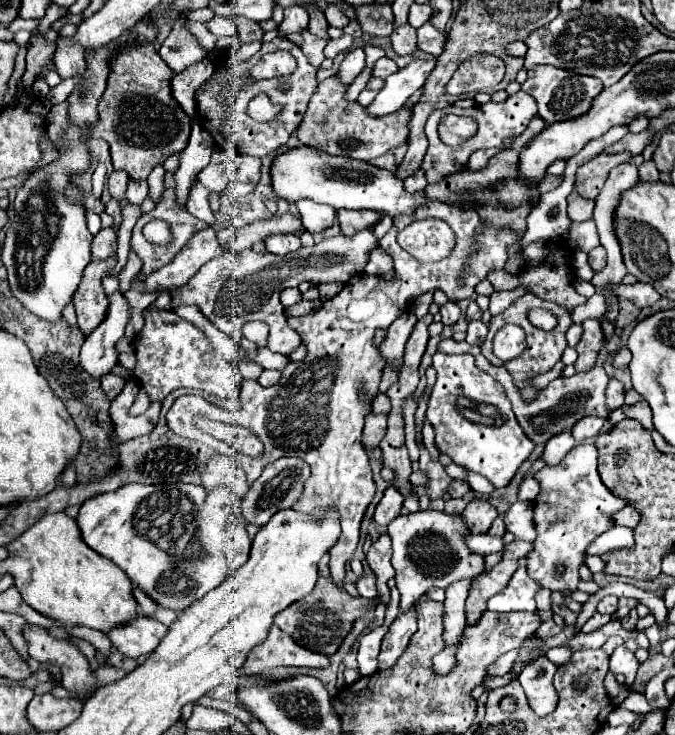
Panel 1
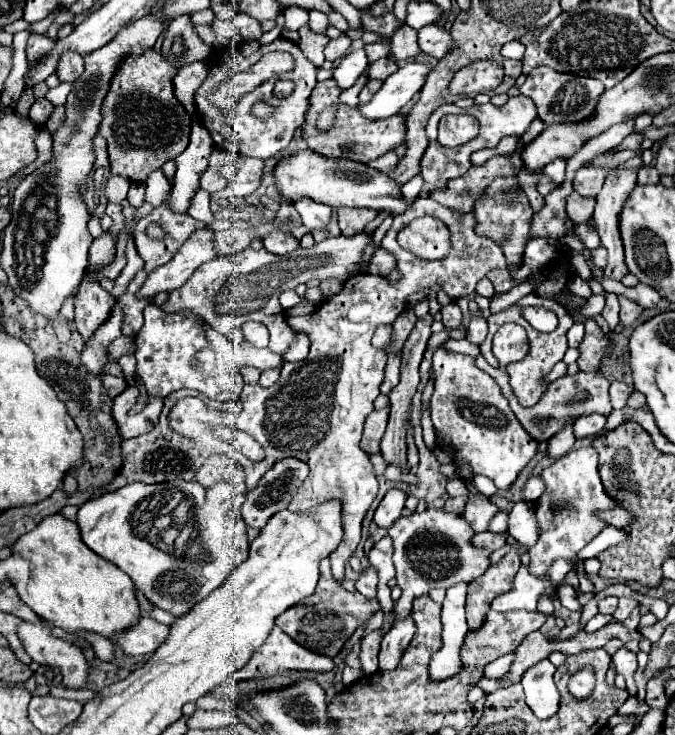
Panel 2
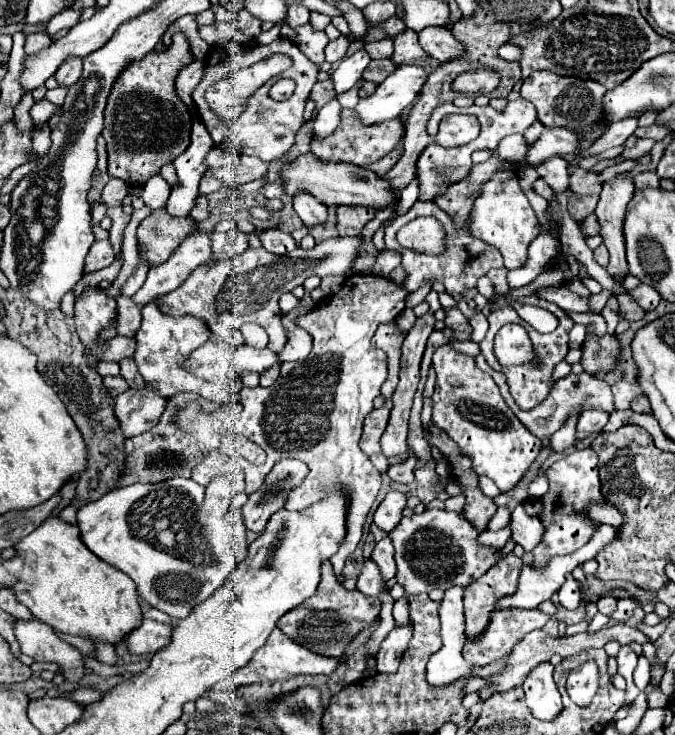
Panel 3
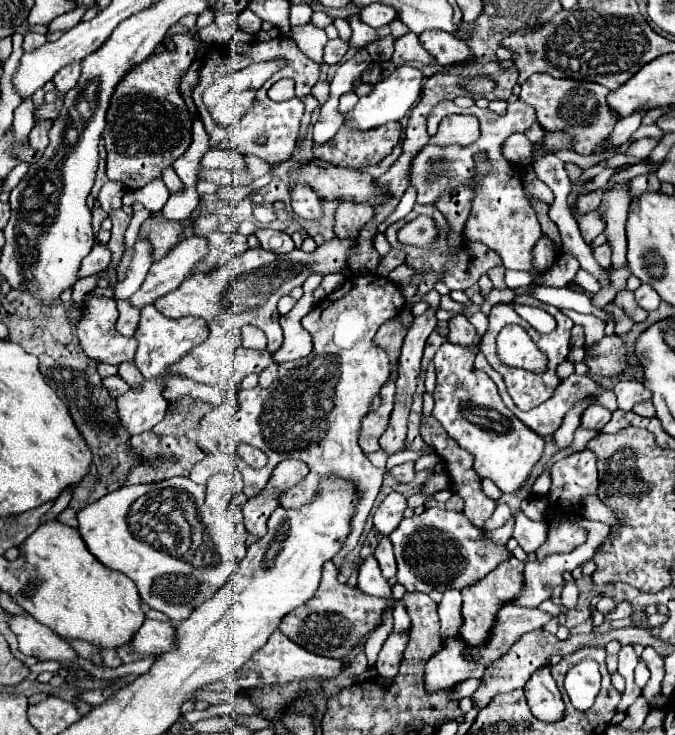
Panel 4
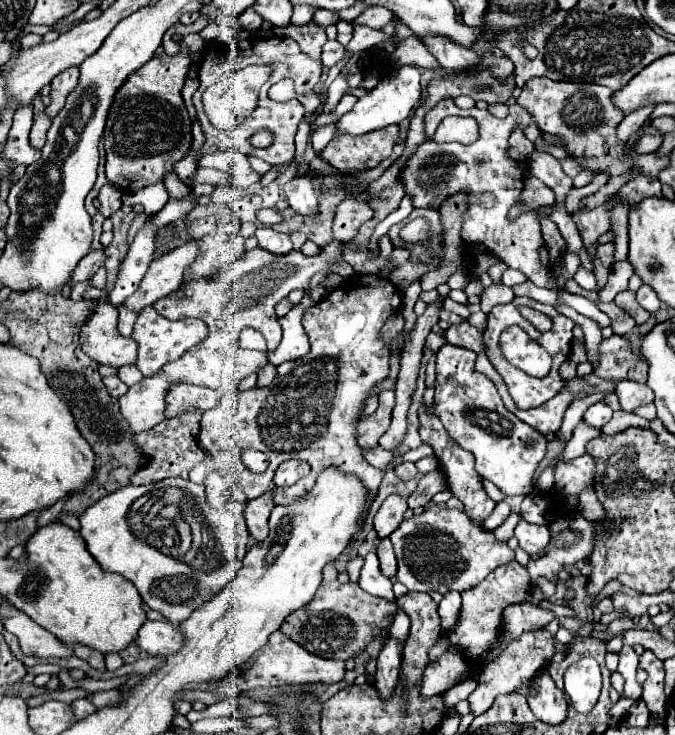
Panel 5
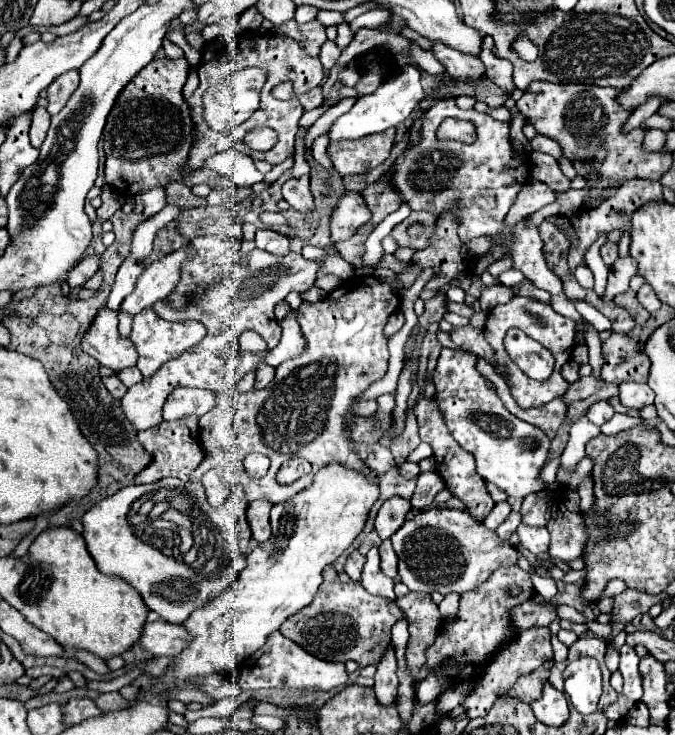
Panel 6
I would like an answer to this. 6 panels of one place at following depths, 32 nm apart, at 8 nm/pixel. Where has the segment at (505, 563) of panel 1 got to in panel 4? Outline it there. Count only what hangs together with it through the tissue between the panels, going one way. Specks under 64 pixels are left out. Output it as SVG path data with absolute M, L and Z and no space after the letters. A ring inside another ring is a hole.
M510 558L506 564L500 564L498 568L494 568L494 572L490 572L488 576L484 576L478 584L462 590L462 626L460 626L460 640L470 646L470 648L480 648L486 644L486 640L490 640L490 632L492 626L496 622L496 616L500 612L500 608L510 602L516 600L520 596L520 590L524 586L524 564L518 562L516 558Z

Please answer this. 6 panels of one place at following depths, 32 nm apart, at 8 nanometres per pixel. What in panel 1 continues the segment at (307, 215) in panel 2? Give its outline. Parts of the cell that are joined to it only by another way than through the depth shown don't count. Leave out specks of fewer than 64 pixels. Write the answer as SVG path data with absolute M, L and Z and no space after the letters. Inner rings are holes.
M298 200L296 208L300 212L304 228L310 234L322 232L322 230L330 228L332 222L334 222L336 212L334 212L334 208L330 208L326 204L318 204L318 202L312 202L312 200Z

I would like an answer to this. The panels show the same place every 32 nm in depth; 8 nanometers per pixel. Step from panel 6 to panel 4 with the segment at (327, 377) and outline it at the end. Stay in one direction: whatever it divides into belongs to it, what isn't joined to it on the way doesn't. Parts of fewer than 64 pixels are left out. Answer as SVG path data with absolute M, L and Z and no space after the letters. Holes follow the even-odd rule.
M350 276L328 298L318 302L304 318L302 326L312 336L312 352L296 362L284 362L278 366L278 378L268 388L240 390L238 412L230 422L230 434L238 442L260 448L268 456L268 466L254 472L240 460L240 472L244 480L244 494L256 496L272 476L276 464L286 458L298 458L308 464L310 474L296 486L288 488L280 496L280 504L286 508L298 508L316 496L316 486L322 474L336 474L358 484L362 500L354 516L352 534L346 540L346 548L334 558L338 566L344 556L356 546L366 516L374 498L382 486L384 470L370 464L358 446L360 422L368 414L370 400L380 392L382 384L390 376L388 354L374 342L378 328L394 318L404 308L404 296L398 286L382 276Z

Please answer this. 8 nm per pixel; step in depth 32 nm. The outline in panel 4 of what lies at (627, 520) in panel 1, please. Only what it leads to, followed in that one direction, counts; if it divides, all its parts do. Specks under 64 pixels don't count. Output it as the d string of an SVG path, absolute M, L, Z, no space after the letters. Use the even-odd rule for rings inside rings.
M588 496L584 502L582 502L582 514L584 514L584 518L588 518L588 520L600 520L600 522L604 522L604 524L616 524L618 520L616 520L616 514L608 508L608 506L604 506L596 496Z

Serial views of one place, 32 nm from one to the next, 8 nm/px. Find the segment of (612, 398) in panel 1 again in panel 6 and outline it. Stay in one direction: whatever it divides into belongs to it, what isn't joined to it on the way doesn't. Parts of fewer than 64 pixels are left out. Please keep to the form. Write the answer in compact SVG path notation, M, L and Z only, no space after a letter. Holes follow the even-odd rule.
M630 382L630 384L620 384L620 402L626 408L644 408L648 404L654 404L654 392L650 390L648 384L638 384L638 382Z

